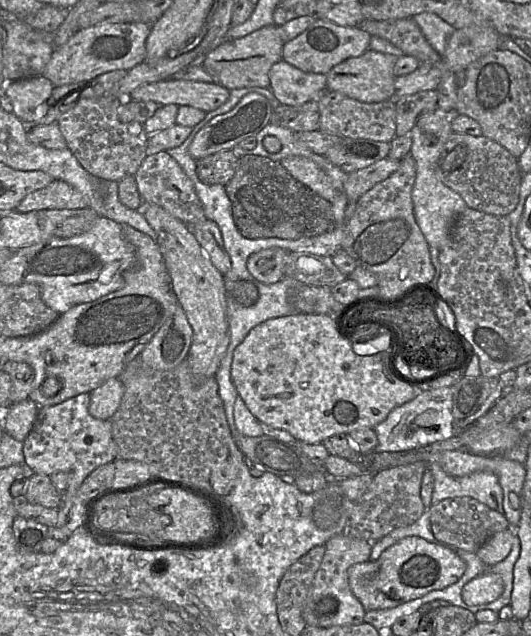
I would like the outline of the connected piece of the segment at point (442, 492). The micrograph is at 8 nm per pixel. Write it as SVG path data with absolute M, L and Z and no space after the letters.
M438 463L429 464L428 468L434 478L432 505L448 498L472 497L504 514L503 490L495 474L483 471L454 477L447 474Z

